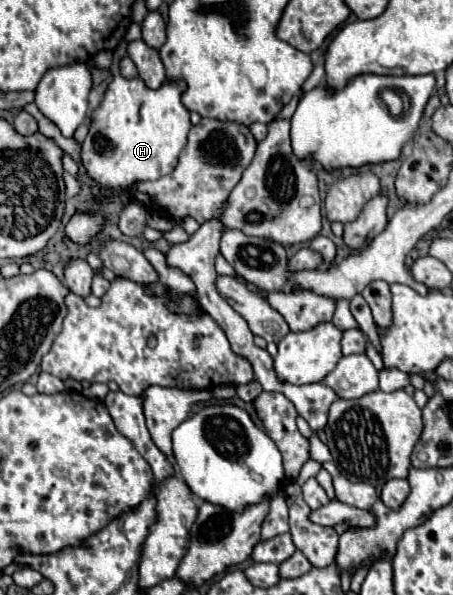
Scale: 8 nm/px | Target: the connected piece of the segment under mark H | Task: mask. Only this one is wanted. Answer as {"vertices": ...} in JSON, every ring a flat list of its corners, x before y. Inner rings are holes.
{"vertices":[[123,39,113,52,114,81,104,101,92,111,92,127,82,143,82,165,102,185,102,191,126,189,136,181,154,181,172,173,192,127,190,111,182,103,182,95,186,93,182,79,166,79,160,89,148,89,140,77,128,81,120,75,119,62,126,55,127,45],[106,141,112,145,106,145]]}

